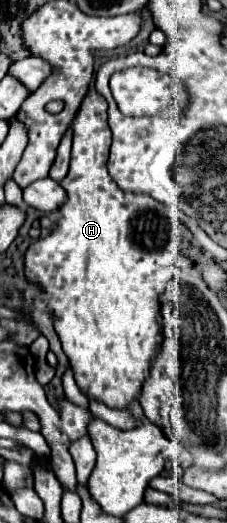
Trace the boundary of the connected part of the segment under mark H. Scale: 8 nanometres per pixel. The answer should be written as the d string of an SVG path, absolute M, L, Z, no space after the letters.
M91 88L73 120L71 166L61 180L61 188L67 192L67 198L59 208L61 216L45 238L39 238L29 246L25 254L25 274L29 280L43 286L49 296L53 324L81 392L89 400L103 402L113 410L129 410L131 402L139 400L145 378L149 378L149 362L153 362L155 352L161 348L161 314L157 310L157 298L161 296L161 290L173 282L177 270L193 268L191 258L171 250L171 240L183 240L189 246L197 244L193 232L181 224L175 214L171 222L167 204L161 204L147 194L125 192L113 182L107 172L109 144L111 130L107 124L107 102Z

